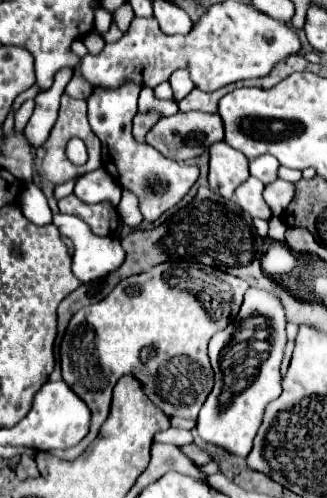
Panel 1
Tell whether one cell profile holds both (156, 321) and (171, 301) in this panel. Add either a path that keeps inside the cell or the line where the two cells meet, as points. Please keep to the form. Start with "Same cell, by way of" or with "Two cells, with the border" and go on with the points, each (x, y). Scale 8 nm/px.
Same cell, by way of (163, 312)

